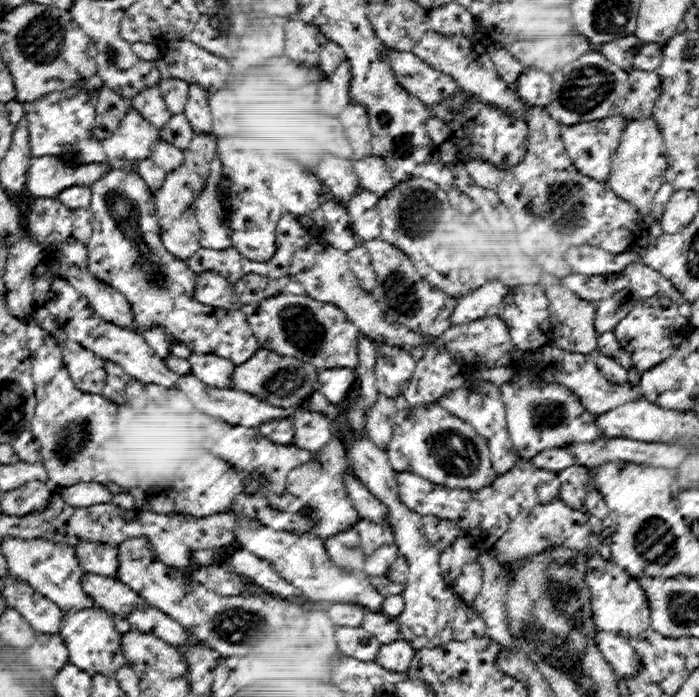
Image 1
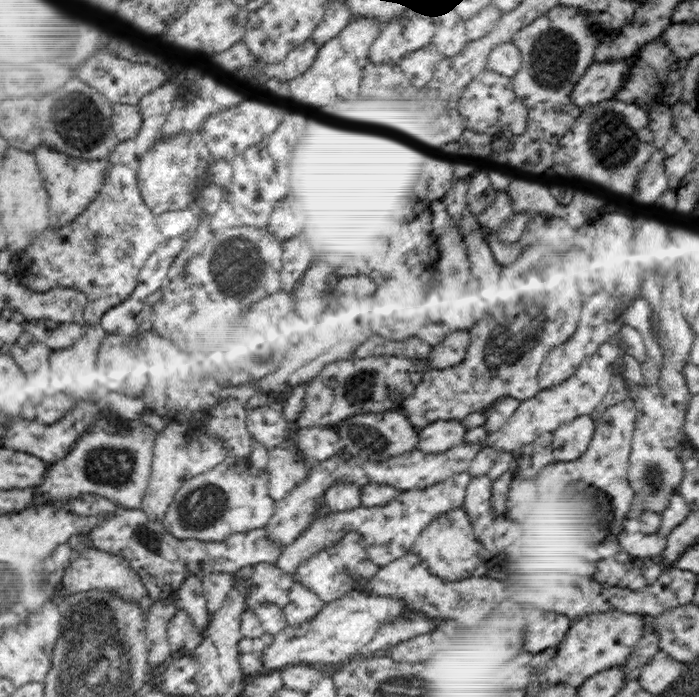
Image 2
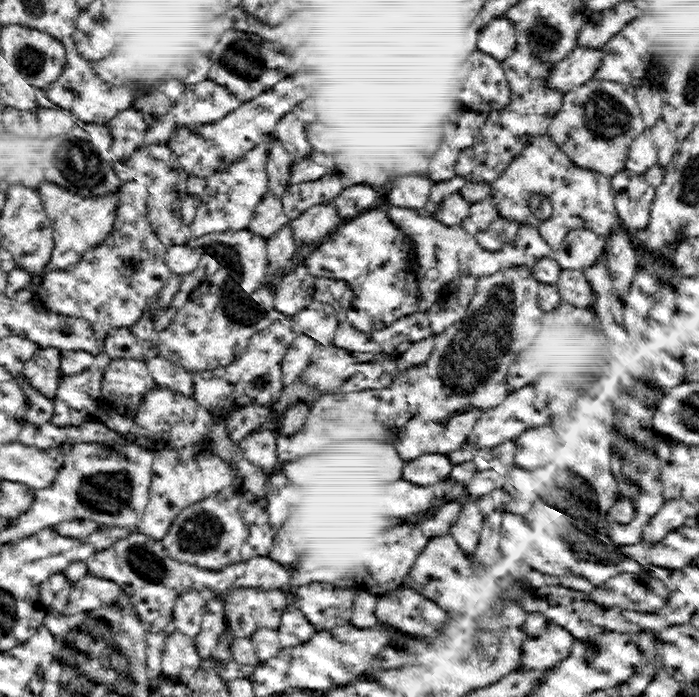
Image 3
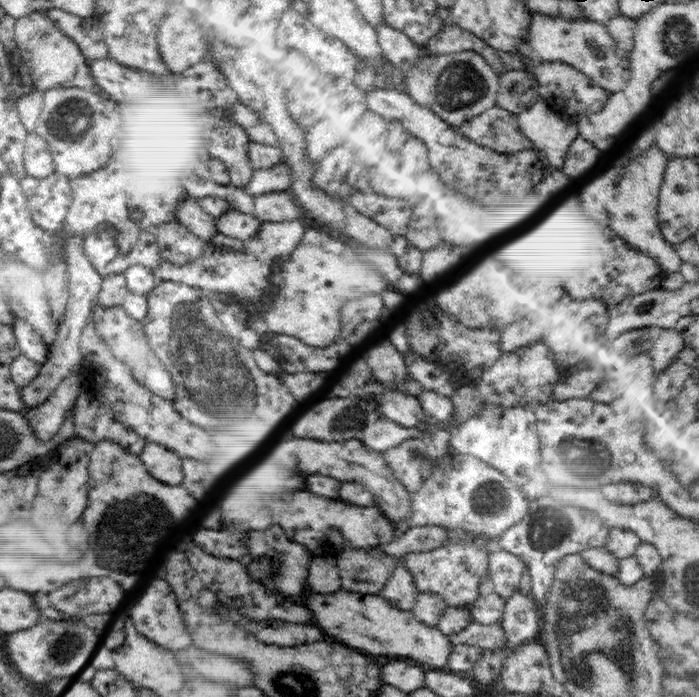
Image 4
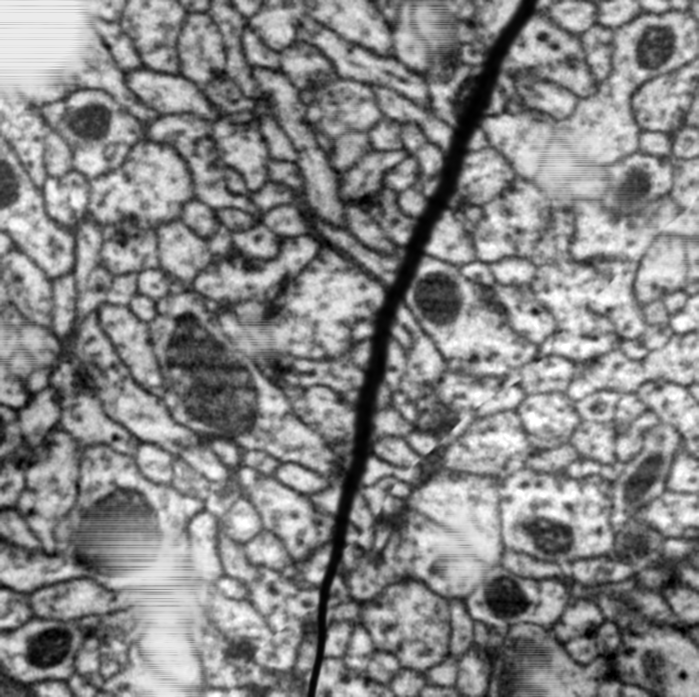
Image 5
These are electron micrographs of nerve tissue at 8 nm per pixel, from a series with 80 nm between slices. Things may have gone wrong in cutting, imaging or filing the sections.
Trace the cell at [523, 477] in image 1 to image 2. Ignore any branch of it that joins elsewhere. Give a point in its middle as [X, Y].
[163, 562]

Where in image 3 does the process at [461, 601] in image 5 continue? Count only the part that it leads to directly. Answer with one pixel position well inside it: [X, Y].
[187, 609]

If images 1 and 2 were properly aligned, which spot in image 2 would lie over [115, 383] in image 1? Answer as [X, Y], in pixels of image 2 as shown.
[548, 449]

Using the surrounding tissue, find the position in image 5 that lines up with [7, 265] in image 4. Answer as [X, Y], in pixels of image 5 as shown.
[14, 261]

